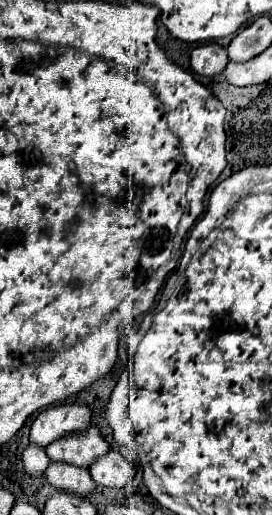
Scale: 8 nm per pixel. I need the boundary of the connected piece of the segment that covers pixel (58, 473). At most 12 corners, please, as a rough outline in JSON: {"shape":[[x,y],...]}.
{"shape":[[50,463],[44,475],[56,489],[86,497],[96,487],[90,471]]}

